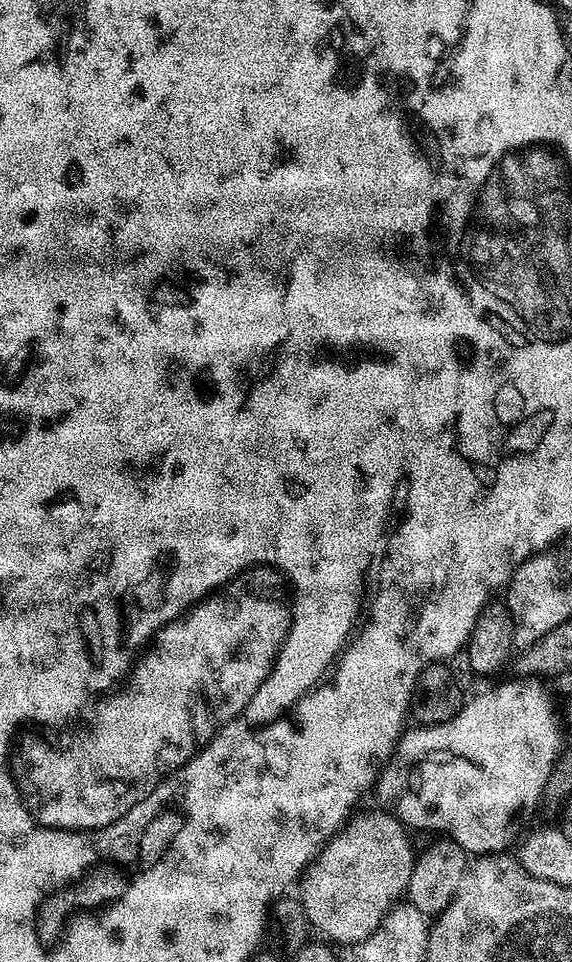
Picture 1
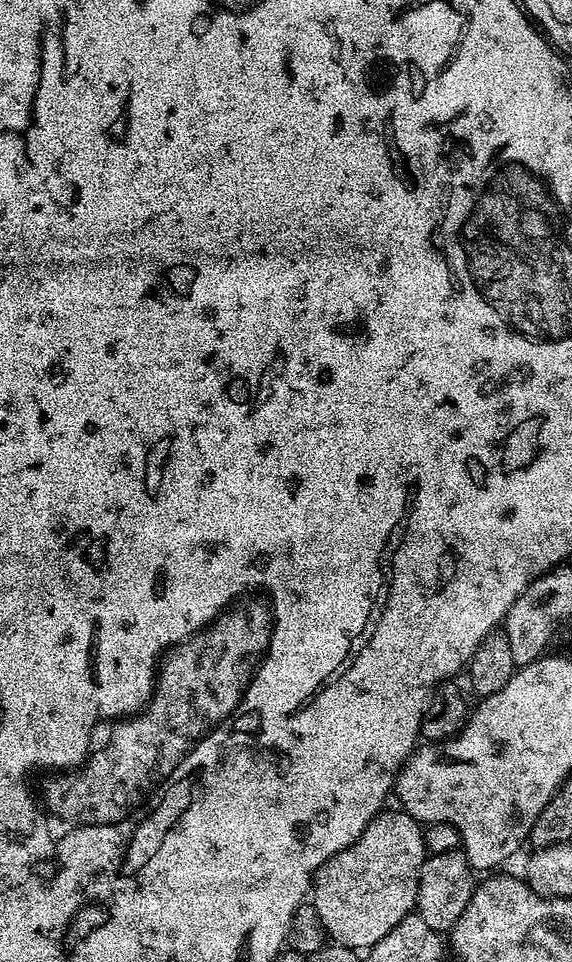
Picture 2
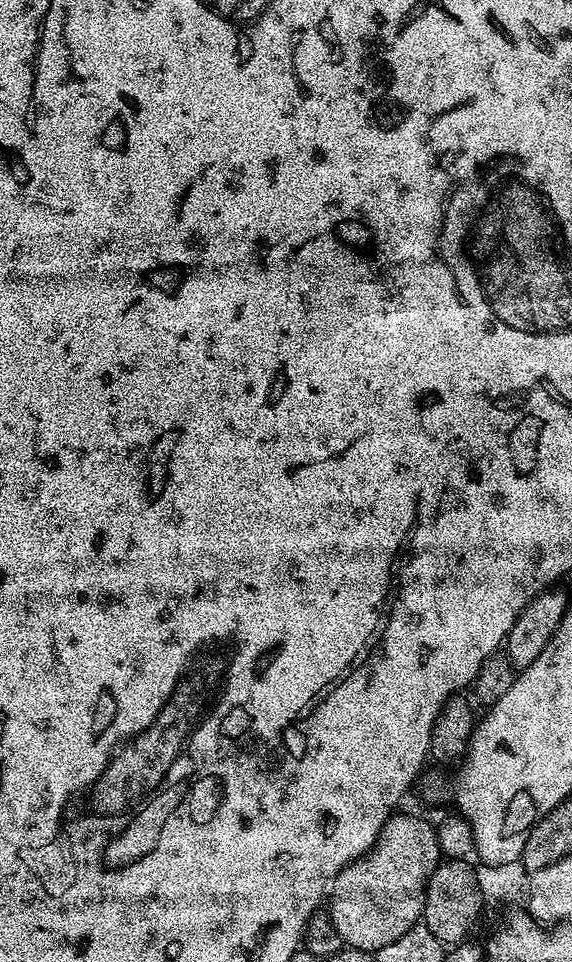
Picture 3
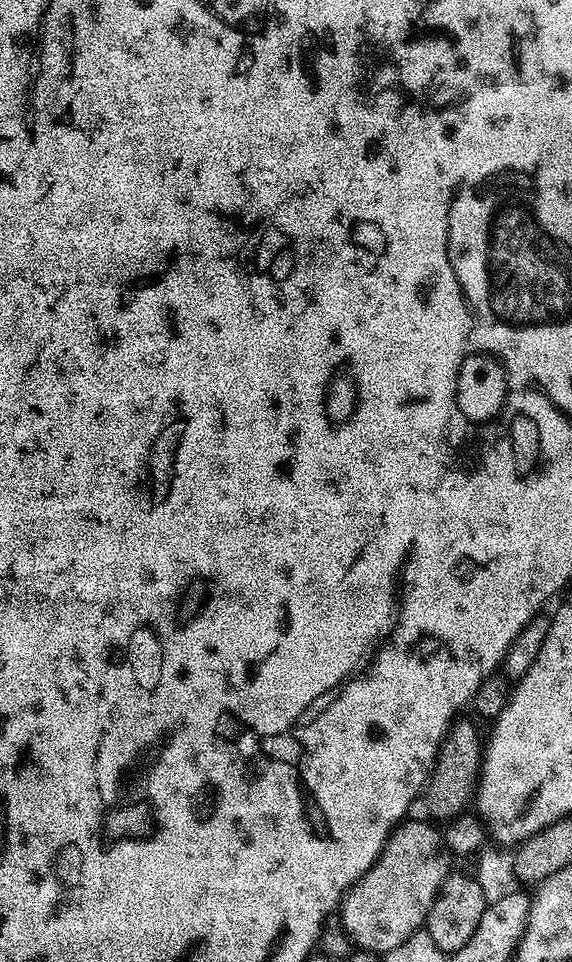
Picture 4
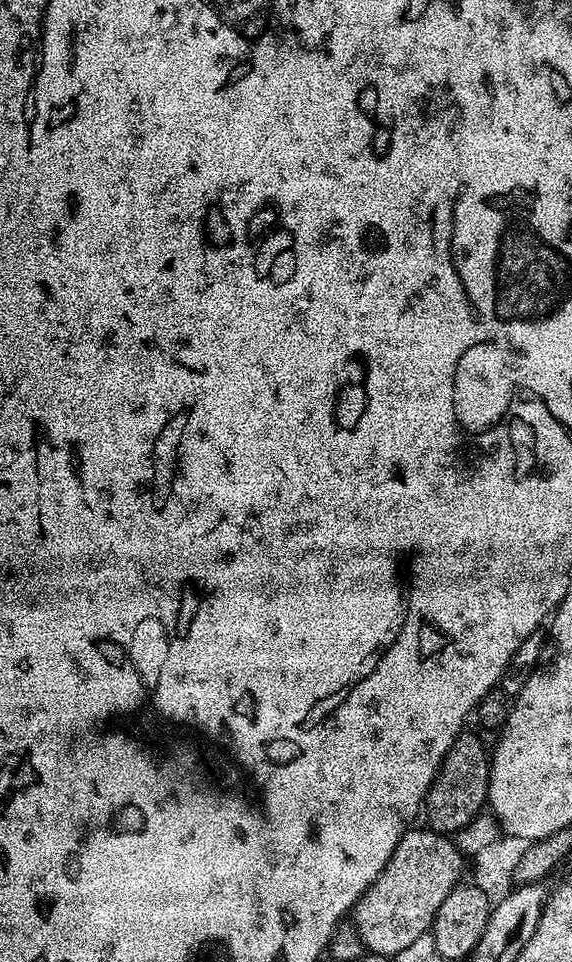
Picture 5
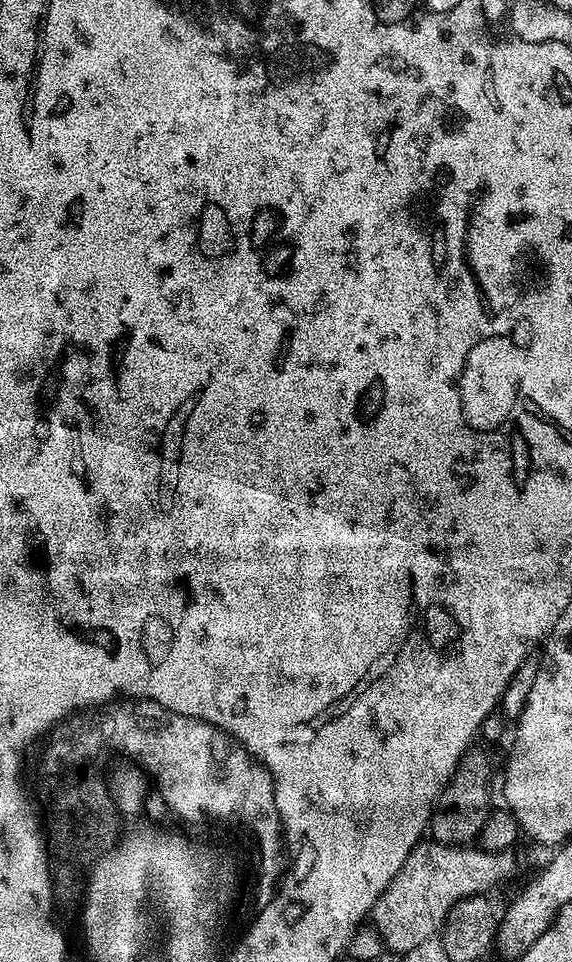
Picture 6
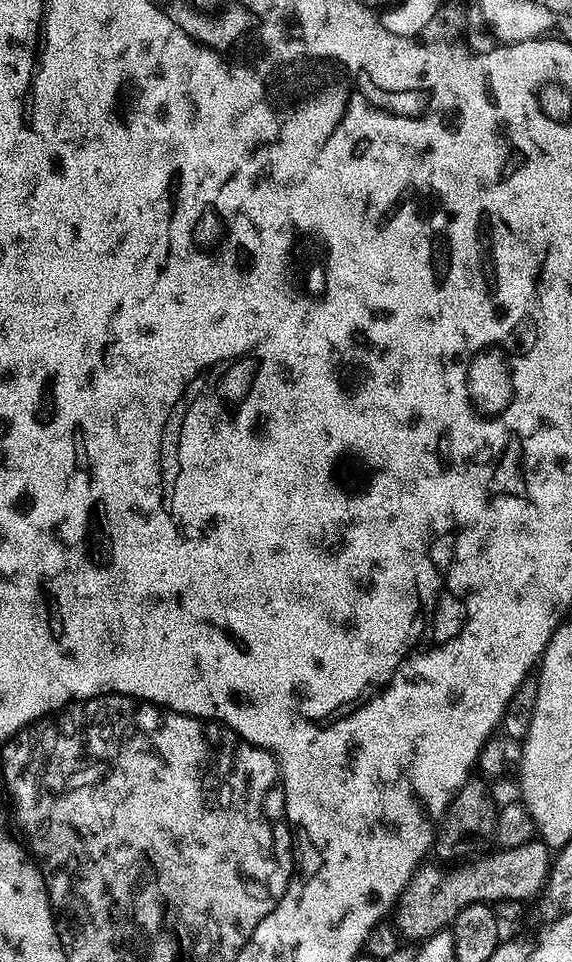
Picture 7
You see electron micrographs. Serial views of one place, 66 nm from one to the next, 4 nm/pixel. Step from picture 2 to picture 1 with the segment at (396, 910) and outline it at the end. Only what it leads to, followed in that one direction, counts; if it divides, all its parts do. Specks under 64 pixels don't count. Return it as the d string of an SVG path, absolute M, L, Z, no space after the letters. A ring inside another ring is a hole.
M391 811L364 812L353 815L348 823L325 844L316 859L304 869L299 881L298 899L306 910L306 918L325 941L333 945L363 944L389 911L405 899L414 859L413 837L409 829Z

